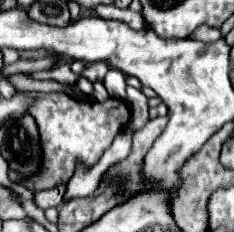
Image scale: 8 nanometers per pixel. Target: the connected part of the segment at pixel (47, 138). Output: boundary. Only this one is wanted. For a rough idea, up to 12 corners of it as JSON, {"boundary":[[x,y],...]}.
{"boundary":[[33,92],[29,114],[47,176],[31,190],[95,164],[127,126],[119,98],[75,100]]}

